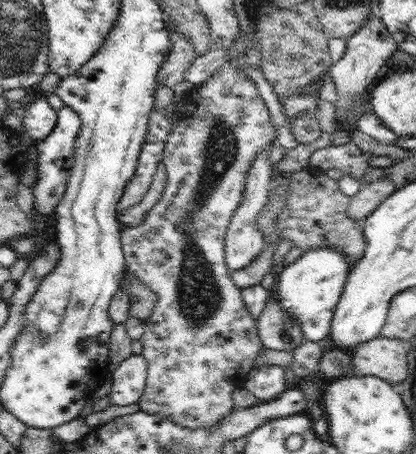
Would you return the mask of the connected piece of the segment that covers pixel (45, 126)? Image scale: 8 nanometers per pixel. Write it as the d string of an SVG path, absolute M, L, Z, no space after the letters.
M38 97L34 103L20 109L22 131L33 142L48 137L57 122L57 112L48 104L47 99Z

